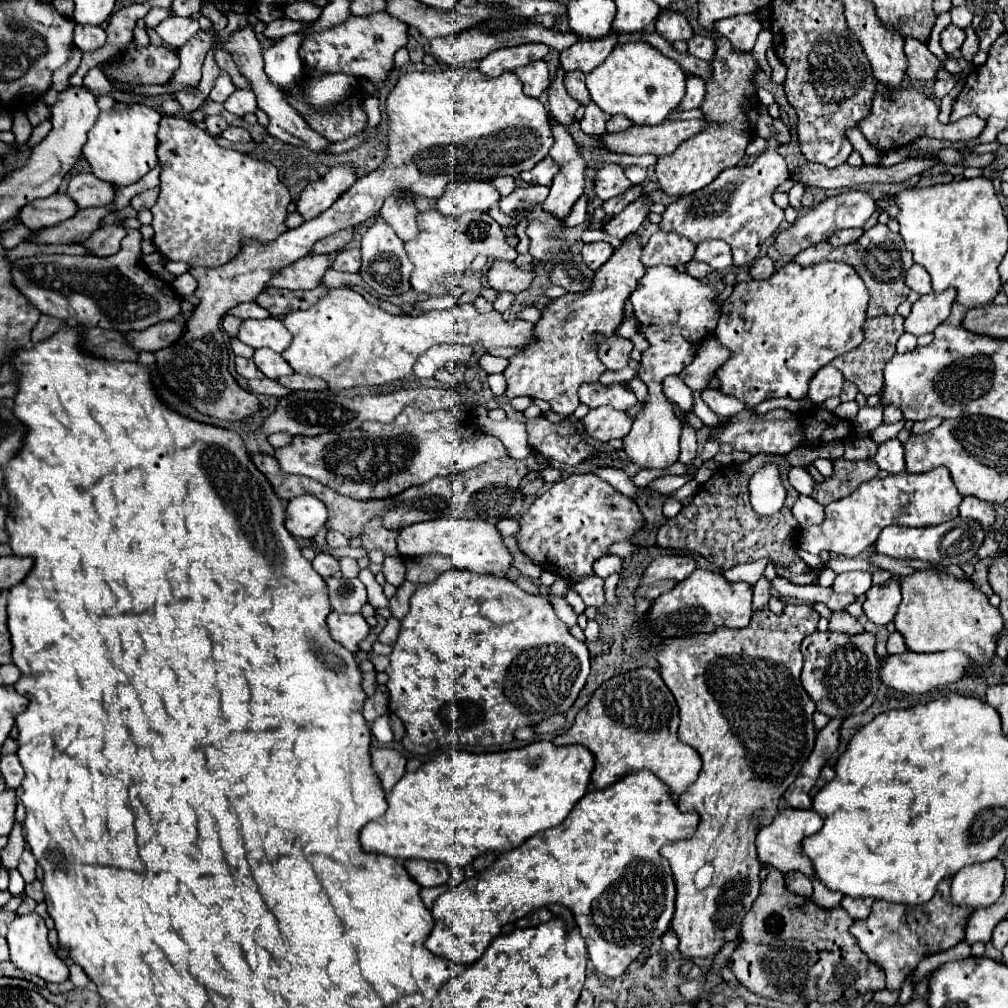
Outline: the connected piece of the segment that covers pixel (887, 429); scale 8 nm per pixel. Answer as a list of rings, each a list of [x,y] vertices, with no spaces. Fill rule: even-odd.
[[[902,419],[900,423],[896,424],[882,424],[882,426],[878,426],[870,436],[872,436],[872,440],[874,440],[876,444],[882,444],[882,442],[886,442],[886,440],[896,438],[898,432],[904,428],[904,424],[905,419]]]

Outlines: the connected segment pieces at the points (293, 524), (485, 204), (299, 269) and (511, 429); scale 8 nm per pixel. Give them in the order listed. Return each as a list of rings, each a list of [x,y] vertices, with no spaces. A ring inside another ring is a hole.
[[[314,496],[292,498],[286,506],[286,528],[296,538],[314,538],[328,520],[326,506]]]
[[[452,182],[446,194],[436,202],[436,210],[444,216],[458,218],[472,210],[490,210],[500,194],[490,182]]]
[[[304,256],[298,262],[276,272],[268,286],[288,290],[312,290],[322,284],[322,278],[328,268],[332,268],[328,256]]]
[[[476,406],[476,410],[472,412],[474,420],[476,420],[476,426],[482,430],[482,432],[488,432],[492,436],[498,436],[504,446],[508,448],[508,454],[512,458],[526,458],[532,448],[528,446],[528,434],[526,434],[526,426],[520,424],[520,422],[510,422],[510,420],[504,420],[504,422],[494,422],[490,416],[488,416],[488,410],[486,406]]]

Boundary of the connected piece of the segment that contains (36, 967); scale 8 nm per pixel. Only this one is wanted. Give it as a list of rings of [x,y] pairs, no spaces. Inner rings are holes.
[[[36,912],[26,914],[26,916],[18,916],[8,926],[8,936],[6,936],[8,946],[10,946],[10,962],[16,968],[20,968],[22,972],[36,974],[36,976],[40,976],[46,982],[62,984],[62,982],[68,980],[68,966],[54,954],[54,950],[50,948],[46,936],[48,936],[48,928],[46,928],[44,920]]]

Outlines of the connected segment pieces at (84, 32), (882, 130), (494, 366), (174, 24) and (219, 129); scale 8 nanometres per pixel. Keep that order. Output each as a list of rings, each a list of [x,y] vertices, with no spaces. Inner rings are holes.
[[[78,24],[74,30],[74,44],[82,54],[98,50],[106,44],[106,32],[100,26],[82,26]]]
[[[892,90],[892,100],[886,100],[880,94],[874,96],[872,110],[860,122],[860,130],[868,138],[868,142],[876,146],[880,152],[896,150],[922,136],[942,138],[950,142],[962,142],[962,140],[970,142],[970,140],[976,140],[984,130],[984,122],[978,116],[970,116],[958,122],[948,122],[948,124],[940,124],[936,118],[938,118],[938,106],[934,106],[934,100],[928,98],[926,94],[920,94],[916,90]]]
[[[484,354],[478,358],[480,366],[488,372],[488,374],[494,374],[494,372],[504,372],[506,366],[508,366],[508,358],[496,358],[492,354]]]
[[[170,16],[156,26],[156,32],[166,46],[180,50],[190,38],[194,38],[200,32],[200,24],[194,18]]]
[[[208,116],[208,118],[204,120],[204,124],[206,124],[206,130],[208,130],[212,136],[218,136],[218,134],[222,134],[222,132],[228,128],[228,122],[226,122],[222,116]]]

